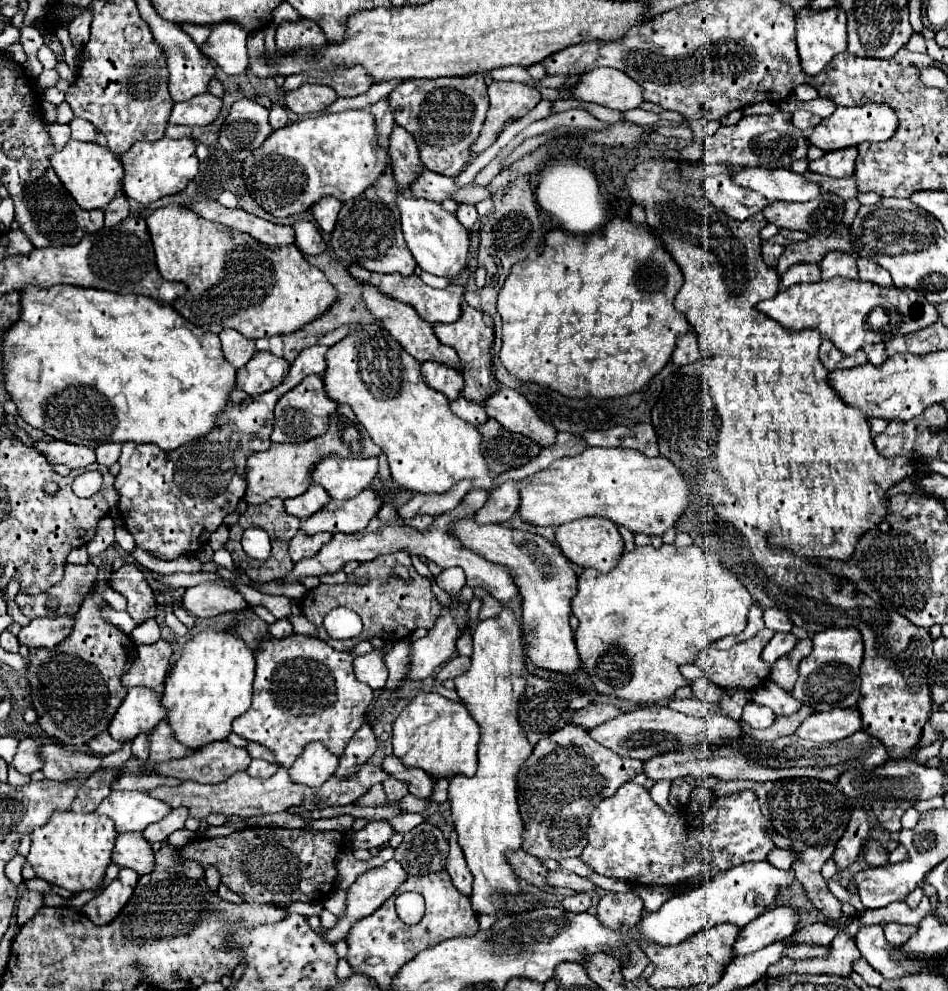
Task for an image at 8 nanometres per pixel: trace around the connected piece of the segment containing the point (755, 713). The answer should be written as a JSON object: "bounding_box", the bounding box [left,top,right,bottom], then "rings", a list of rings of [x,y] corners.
{"bounding_box":[741,701,775,729],"rings":[[[749,701],[745,707],[743,707],[743,715],[741,715],[741,721],[747,723],[749,727],[753,729],[767,729],[773,725],[775,721],[775,715],[769,707],[765,705],[759,705],[755,701]]]}

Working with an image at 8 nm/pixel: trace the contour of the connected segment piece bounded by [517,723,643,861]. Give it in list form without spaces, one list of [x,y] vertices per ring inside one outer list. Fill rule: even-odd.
[[[565,725],[563,729],[539,739],[533,755],[519,771],[519,811],[525,821],[523,851],[539,859],[579,857],[587,845],[589,815],[599,801],[643,771],[643,761],[619,757],[611,749],[591,741],[585,727]]]

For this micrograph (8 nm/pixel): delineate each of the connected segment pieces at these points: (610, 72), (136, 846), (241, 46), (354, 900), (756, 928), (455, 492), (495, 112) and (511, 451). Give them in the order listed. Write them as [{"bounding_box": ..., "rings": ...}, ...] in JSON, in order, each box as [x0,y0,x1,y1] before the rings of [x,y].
[{"bounding_box":[571,67,645,111],"rings":[[[599,67],[583,73],[581,81],[571,91],[577,99],[593,101],[617,111],[637,109],[645,101],[641,85],[631,81],[627,73],[611,67]]]},{"bounding_box":[111,833,153,875],"rings":[[[119,833],[111,861],[119,867],[129,867],[139,875],[153,871],[153,849],[141,833]]]},{"bounding_box":[201,23,249,75],"rings":[[[219,23],[211,27],[209,39],[201,45],[201,53],[215,61],[227,75],[241,75],[249,69],[247,33],[239,25]]]},{"bounding_box":[323,861,409,943],"rings":[[[387,861],[381,867],[369,869],[367,873],[359,875],[357,881],[349,887],[349,897],[347,897],[347,911],[339,919],[339,923],[329,929],[323,937],[329,943],[337,943],[339,939],[345,939],[351,925],[359,921],[365,915],[371,915],[387,897],[395,893],[395,889],[407,881],[409,873],[399,865],[399,861]]]},{"bounding_box":[733,907,799,957],"rings":[[[775,907],[759,915],[755,921],[747,923],[741,933],[737,935],[737,941],[733,945],[735,957],[755,953],[773,941],[789,937],[799,923],[799,915],[791,907]]]},{"bounding_box":[397,481,471,519],"rings":[[[461,481],[445,493],[427,493],[427,495],[415,493],[411,497],[411,501],[407,501],[403,507],[397,509],[397,515],[401,519],[413,519],[415,515],[423,515],[423,513],[443,515],[443,513],[455,509],[469,489],[471,489],[471,481]]]},{"bounding_box":[473,81,541,153],"rings":[[[493,81],[489,85],[489,99],[491,107],[481,129],[481,135],[473,145],[473,153],[481,153],[487,147],[491,147],[499,131],[505,127],[505,123],[515,117],[527,115],[541,101],[541,95],[537,89],[523,83]]]},{"bounding_box":[479,419,543,475],"rings":[[[489,419],[479,431],[483,435],[483,455],[493,475],[523,467],[543,449],[539,443],[529,441],[529,437],[503,429],[495,419]]]}]

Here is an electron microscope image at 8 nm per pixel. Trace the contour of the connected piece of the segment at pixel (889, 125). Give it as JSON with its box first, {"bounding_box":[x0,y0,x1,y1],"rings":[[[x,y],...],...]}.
{"bounding_box":[809,103,899,151],"rings":[[[867,103],[861,107],[837,107],[835,113],[827,119],[823,119],[811,133],[809,141],[817,145],[823,151],[835,151],[843,147],[853,147],[865,141],[879,143],[879,141],[889,141],[895,135],[895,129],[899,127],[897,113],[883,103]]]}

